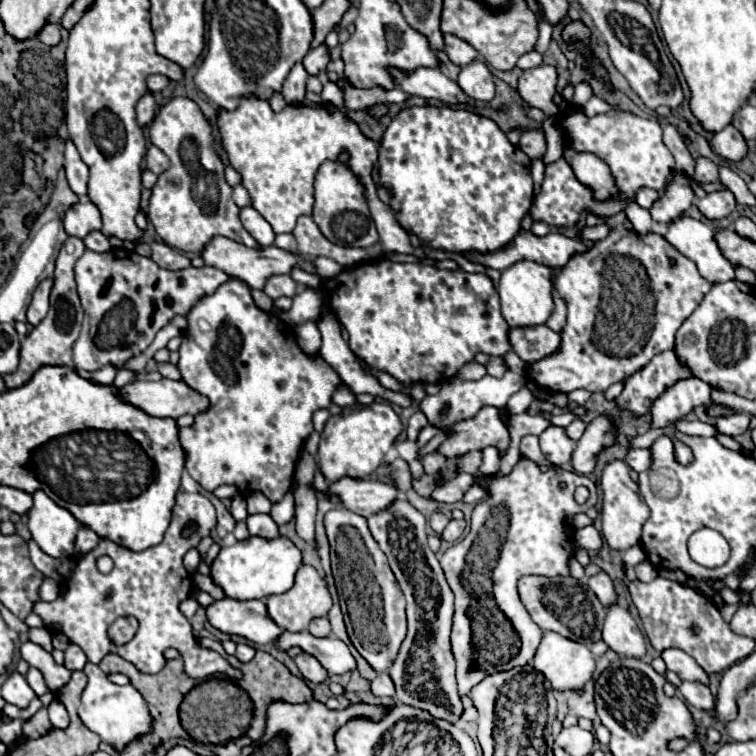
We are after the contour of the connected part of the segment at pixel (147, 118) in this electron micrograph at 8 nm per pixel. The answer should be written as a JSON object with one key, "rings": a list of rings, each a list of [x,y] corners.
{"rings":[[[145,93],[137,103],[137,123],[139,127],[147,127],[155,117],[155,99],[151,93]]]}

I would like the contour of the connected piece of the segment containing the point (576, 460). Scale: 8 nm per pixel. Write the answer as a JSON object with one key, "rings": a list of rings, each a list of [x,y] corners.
{"rings":[[[605,417],[593,419],[573,451],[573,459],[571,459],[573,471],[579,475],[589,475],[595,469],[597,453],[603,447],[611,445],[613,439],[615,439],[615,429],[611,427],[611,423]]]}

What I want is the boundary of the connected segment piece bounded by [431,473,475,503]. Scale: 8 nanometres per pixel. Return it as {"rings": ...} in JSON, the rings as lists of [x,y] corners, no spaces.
{"rings":[[[459,473],[455,479],[451,479],[449,483],[445,483],[443,487],[435,489],[431,493],[431,499],[437,503],[457,503],[461,501],[463,493],[475,483],[471,473]]]}

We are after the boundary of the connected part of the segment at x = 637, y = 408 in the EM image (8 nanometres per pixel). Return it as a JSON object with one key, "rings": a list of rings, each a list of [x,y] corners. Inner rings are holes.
{"rings":[[[675,349],[671,351],[663,351],[659,355],[655,355],[655,359],[651,359],[651,363],[641,369],[639,373],[631,375],[627,381],[625,381],[625,389],[621,391],[621,395],[615,399],[617,407],[621,411],[629,411],[633,413],[635,417],[641,417],[641,415],[647,415],[653,407],[653,401],[663,393],[667,391],[667,387],[671,387],[671,383],[677,383],[679,379],[691,379],[691,369],[675,355]]]}

